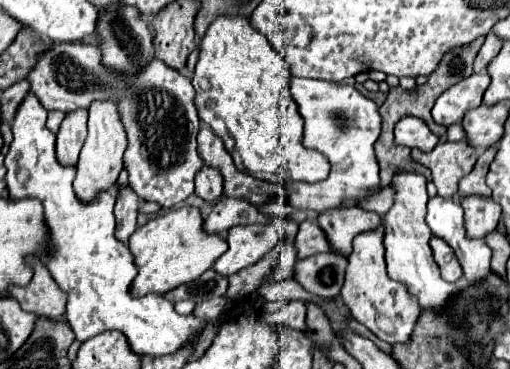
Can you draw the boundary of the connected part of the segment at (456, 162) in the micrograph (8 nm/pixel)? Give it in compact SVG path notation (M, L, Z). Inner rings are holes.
M441 142L431 152L411 150L415 162L427 166L433 174L437 194L451 198L465 174L471 172L477 156L467 142Z

